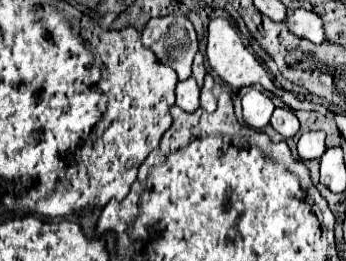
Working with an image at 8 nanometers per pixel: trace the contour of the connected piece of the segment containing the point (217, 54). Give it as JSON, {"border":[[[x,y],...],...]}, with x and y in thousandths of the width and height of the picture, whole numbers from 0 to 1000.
{"border":[[[642,65],[607,80],[607,103],[601,103],[601,180],[595,180],[595,218],[601,218],[601,241],[607,241],[613,272],[618,272],[647,318],[659,318],[659,326],[671,326],[671,333],[757,326],[769,349],[803,364],[832,410],[844,410],[844,418],[879,418],[873,387],[861,387],[855,372],[832,364],[832,349],[803,341],[803,333],[780,310],[769,264],[763,264],[763,257],[740,234],[740,218],[734,218],[723,195],[711,195],[711,180],[699,172],[699,149],[694,149],[688,119],[682,119],[653,73],[642,73]]]}

